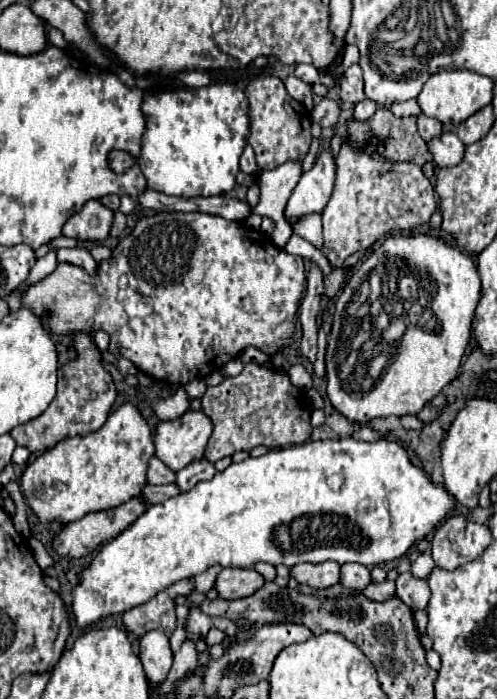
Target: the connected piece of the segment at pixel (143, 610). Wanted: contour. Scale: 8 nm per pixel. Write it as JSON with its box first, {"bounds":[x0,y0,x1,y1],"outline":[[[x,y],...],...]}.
{"bounds":[123,580,193,636],"outline":[[[181,580],[163,592],[159,592],[149,602],[135,606],[123,614],[123,624],[129,632],[135,632],[137,636],[147,634],[149,630],[163,630],[165,634],[173,634],[177,628],[177,616],[175,616],[175,602],[173,598],[177,594],[189,594],[193,588],[191,580]]]}

